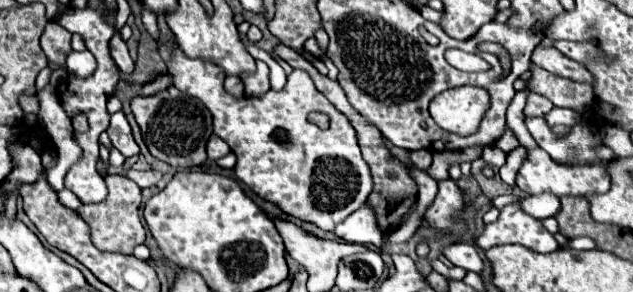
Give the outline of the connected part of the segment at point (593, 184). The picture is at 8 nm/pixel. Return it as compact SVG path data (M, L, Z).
M541 148L531 149L527 162L521 166L517 174L517 188L525 194L555 194L563 196L587 196L587 194L603 194L609 190L609 176L605 174L601 164L587 166L559 166L547 152Z

